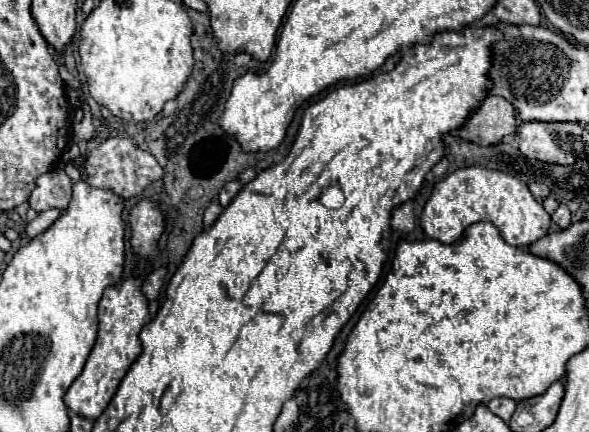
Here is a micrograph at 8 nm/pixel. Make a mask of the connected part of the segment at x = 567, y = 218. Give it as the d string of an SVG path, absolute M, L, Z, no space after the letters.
M559 204L559 208L557 208L555 214L551 216L551 220L553 220L561 230L569 228L569 224L571 224L571 212L569 212L569 208L567 208L565 204Z

